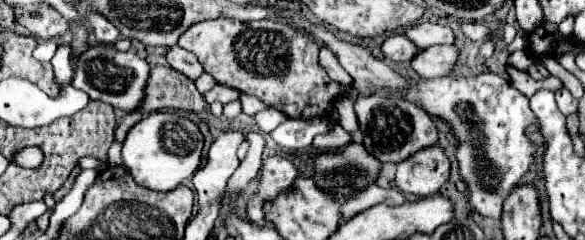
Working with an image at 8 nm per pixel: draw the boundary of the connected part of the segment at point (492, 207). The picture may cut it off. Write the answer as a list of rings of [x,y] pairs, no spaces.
[[[476,75],[458,79],[404,77],[404,81],[404,99],[424,107],[428,115],[442,119],[450,127],[456,139],[460,177],[470,193],[468,203],[482,217],[500,219],[504,199],[536,161],[536,143],[524,135],[530,125],[538,127],[538,119],[528,107],[528,97],[514,89],[510,81],[500,75]]]

